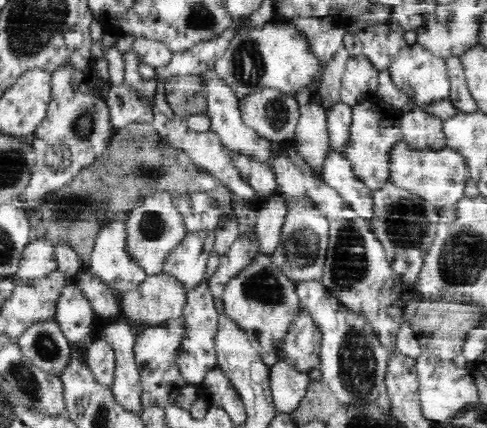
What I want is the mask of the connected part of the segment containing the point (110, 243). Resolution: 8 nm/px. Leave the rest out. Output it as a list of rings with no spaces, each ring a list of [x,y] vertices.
[[[117,219],[115,222],[109,223],[107,227],[103,227],[103,231],[99,231],[99,235],[95,237],[92,259],[88,262],[91,272],[99,276],[117,297],[139,289],[141,283],[148,277],[147,272],[133,262],[125,252],[124,221],[125,219]]]

